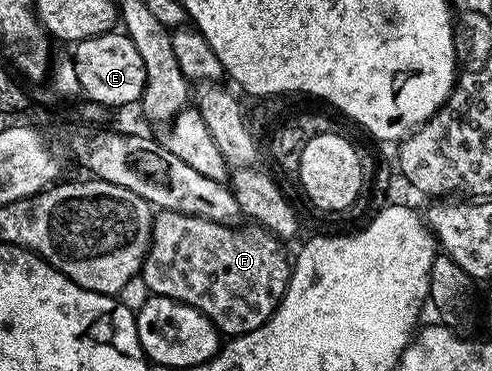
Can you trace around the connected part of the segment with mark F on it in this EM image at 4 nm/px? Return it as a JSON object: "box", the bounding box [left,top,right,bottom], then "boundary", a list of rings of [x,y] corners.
{"box":[142,211,291,337],"boundary":[[[160,211],[153,222],[151,245],[143,263],[142,278],[151,296],[164,296],[201,310],[224,337],[249,334],[274,314],[291,279],[284,241],[258,226],[232,226],[193,214]]]}

